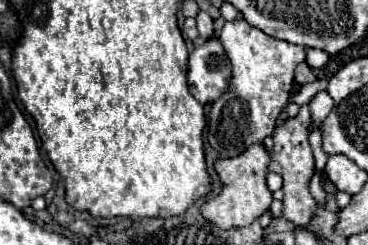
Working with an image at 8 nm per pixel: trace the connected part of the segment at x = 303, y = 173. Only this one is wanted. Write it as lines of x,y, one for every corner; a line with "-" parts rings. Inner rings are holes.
302,105
298,117
288,119
284,125
274,129
274,149
272,149
272,161
268,165
270,171
282,175
284,179
284,217
292,221
294,225
306,225
316,209
316,201
310,195
310,179
314,175
314,157
308,143
308,131
310,131
310,111
308,105

